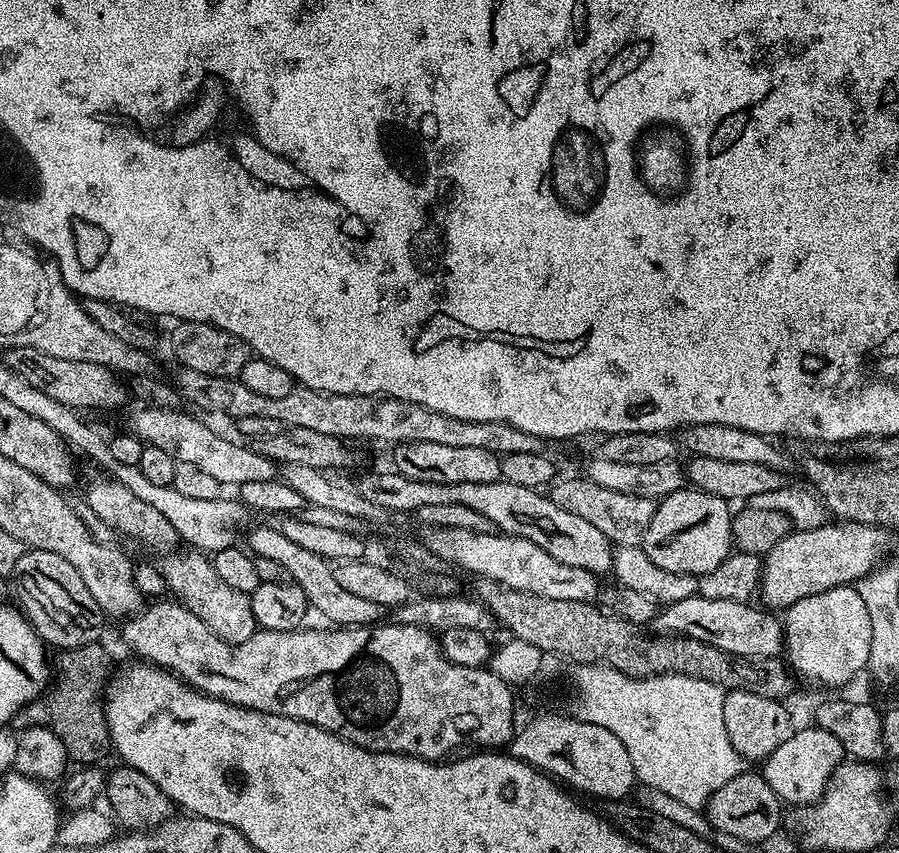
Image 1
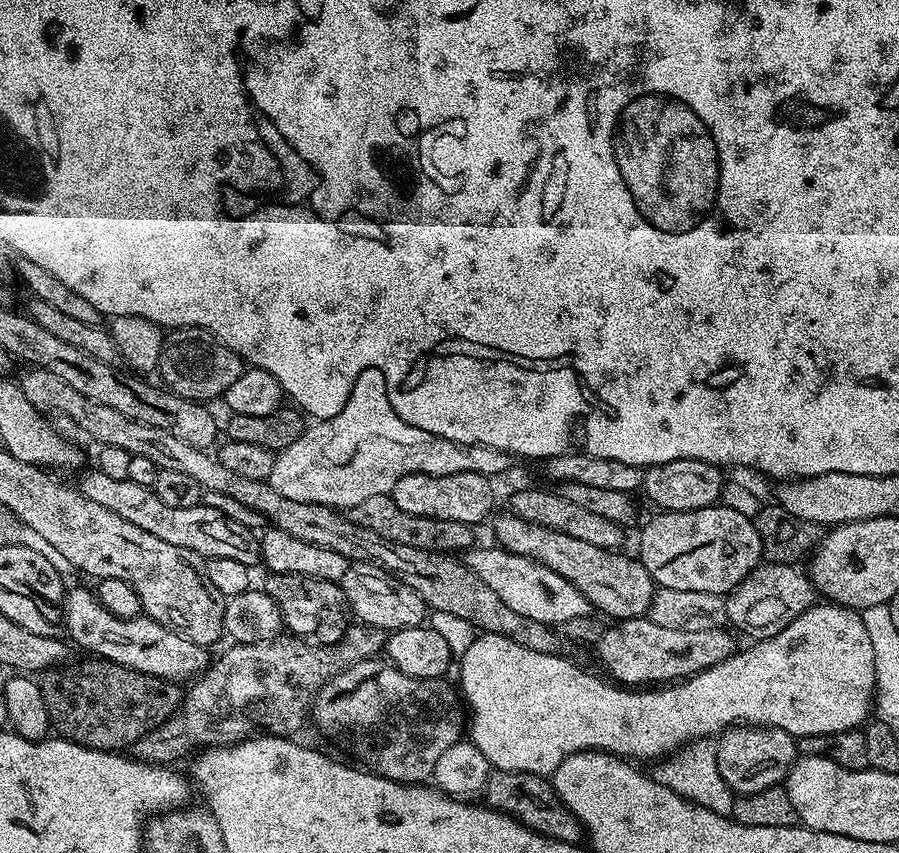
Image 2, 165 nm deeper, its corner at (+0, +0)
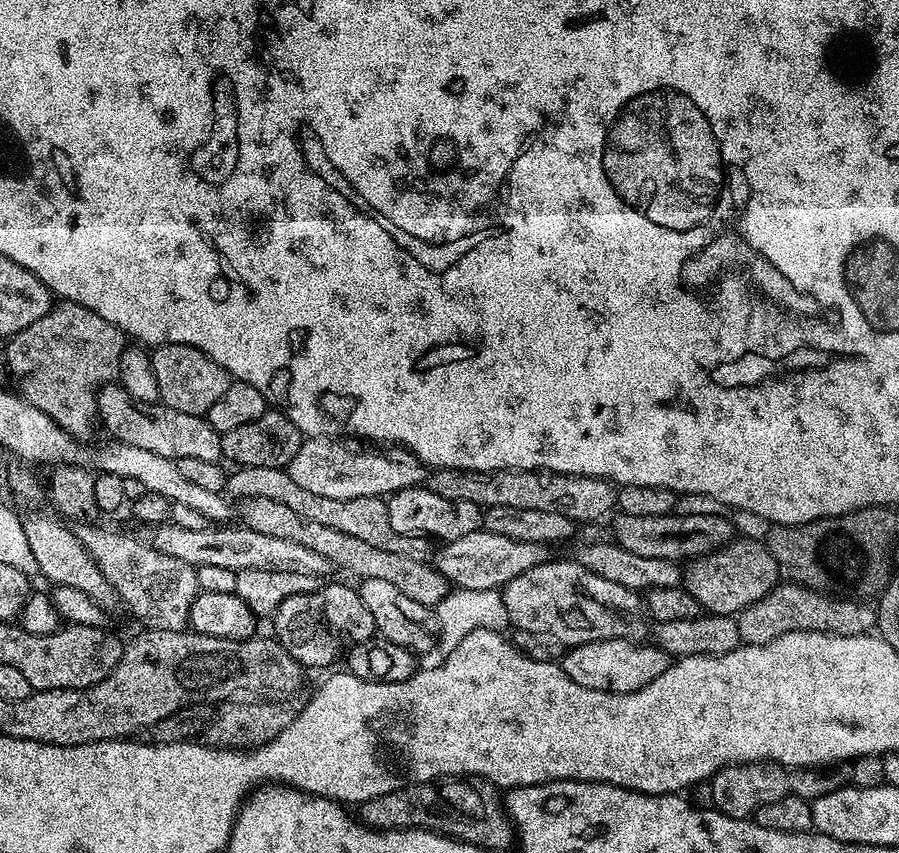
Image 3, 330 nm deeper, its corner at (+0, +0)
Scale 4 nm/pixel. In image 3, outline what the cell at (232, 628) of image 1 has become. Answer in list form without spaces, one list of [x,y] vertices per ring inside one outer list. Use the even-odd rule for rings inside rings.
[[[84,522],[81,528],[75,529],[76,536],[81,540],[82,546],[93,556],[98,570],[114,586],[117,597],[128,603],[128,608],[141,620],[145,629],[174,630],[183,632],[189,627],[190,610],[194,606],[196,596],[201,593],[196,577],[196,569],[192,565],[182,562],[182,558],[170,558],[170,554],[162,554],[154,550],[152,545],[143,539],[135,540],[124,532],[111,532],[108,528],[95,528],[92,522]]]

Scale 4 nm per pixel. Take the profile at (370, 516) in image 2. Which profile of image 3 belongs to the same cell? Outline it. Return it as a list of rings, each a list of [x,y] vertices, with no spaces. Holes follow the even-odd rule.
[[[270,466],[237,467],[228,477],[227,495],[232,498],[271,498],[273,502],[282,502],[282,506],[290,506],[302,518],[310,518],[310,522],[318,522],[321,526],[331,526],[333,530],[342,530],[342,534],[350,534],[359,538],[377,550],[390,550],[390,554],[403,554],[406,558],[431,561],[434,556],[433,541],[426,536],[407,536],[398,534],[390,526],[387,499],[378,496],[366,498],[322,498],[322,494],[313,494],[303,486],[298,486],[294,478],[283,468]]]

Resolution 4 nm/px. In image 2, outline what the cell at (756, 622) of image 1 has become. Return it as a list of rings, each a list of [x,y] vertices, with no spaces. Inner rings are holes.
[[[641,618],[622,620],[608,627],[601,631],[595,648],[601,666],[620,686],[660,686],[665,682],[679,682],[730,658],[738,648],[732,641],[733,633],[724,626],[667,628]]]

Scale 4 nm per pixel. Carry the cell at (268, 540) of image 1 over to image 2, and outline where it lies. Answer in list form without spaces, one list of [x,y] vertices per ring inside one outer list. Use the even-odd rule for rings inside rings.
[[[99,470],[91,471],[85,471],[83,473],[85,476],[78,481],[80,493],[98,502],[98,506],[106,506],[106,510],[118,514],[118,518],[126,518],[126,522],[134,522],[134,526],[142,526],[146,534],[154,534],[154,538],[162,538],[162,542],[170,542],[173,546],[186,546],[186,550],[194,550],[205,558],[234,558],[234,562],[242,562],[249,566],[261,563],[260,541],[257,533],[253,529],[242,526],[242,522],[234,522],[234,518],[226,518],[222,510],[214,510],[203,502],[198,506],[166,506],[166,502],[162,502],[162,498],[158,498],[158,494],[153,489],[138,486],[138,482],[130,479],[110,478]]]

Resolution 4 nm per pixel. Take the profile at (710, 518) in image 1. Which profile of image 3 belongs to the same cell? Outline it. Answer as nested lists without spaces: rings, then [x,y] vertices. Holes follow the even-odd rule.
[[[733,538],[705,556],[698,556],[683,569],[682,584],[698,601],[705,613],[735,617],[758,602],[781,579],[780,567],[774,562],[767,543]]]

